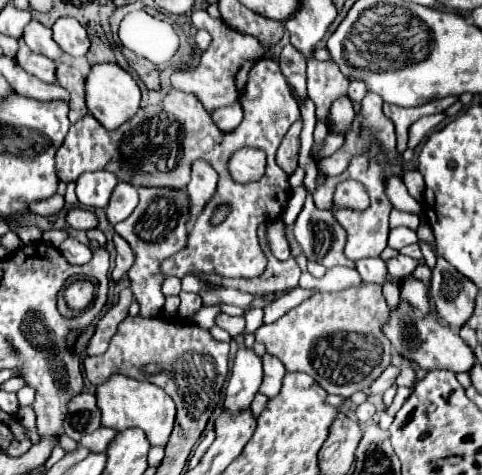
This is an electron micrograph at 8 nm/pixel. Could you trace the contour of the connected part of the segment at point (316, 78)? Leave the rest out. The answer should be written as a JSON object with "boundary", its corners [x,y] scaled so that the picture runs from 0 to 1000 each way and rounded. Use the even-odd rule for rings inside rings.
{"boundary":[[[639,131],[639,206],[656,219],[656,248],[676,253],[697,206],[722,202],[726,168],[705,152],[697,131]]]}

